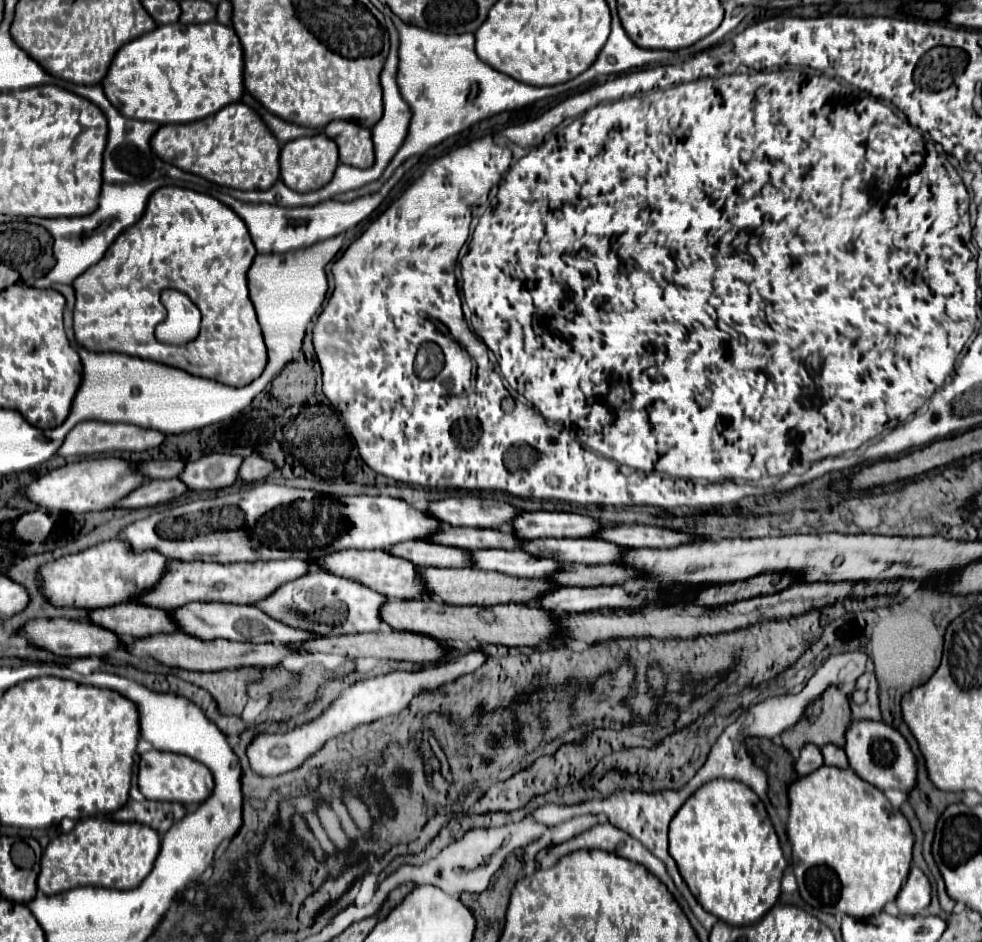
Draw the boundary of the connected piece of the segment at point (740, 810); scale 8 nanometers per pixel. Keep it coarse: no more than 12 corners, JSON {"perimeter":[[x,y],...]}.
{"perimeter":[[730,780],[672,818],[670,856],[734,926],[776,904],[786,860],[764,804]]}

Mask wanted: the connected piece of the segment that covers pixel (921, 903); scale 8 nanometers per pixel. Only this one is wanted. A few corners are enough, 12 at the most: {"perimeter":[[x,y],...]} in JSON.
{"perimeter":[[920,868],[910,874],[894,902],[902,914],[930,904],[930,882]]}

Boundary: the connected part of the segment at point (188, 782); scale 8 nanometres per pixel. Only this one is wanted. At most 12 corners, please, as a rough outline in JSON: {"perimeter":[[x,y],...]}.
{"perimeter":[[150,750],[138,786],[150,800],[202,804],[212,772],[188,756]]}

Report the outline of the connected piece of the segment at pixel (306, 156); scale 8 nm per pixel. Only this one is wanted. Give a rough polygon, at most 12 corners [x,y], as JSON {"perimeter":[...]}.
{"perimeter":[[324,134],[286,142],[280,178],[294,192],[332,180],[338,146]]}

